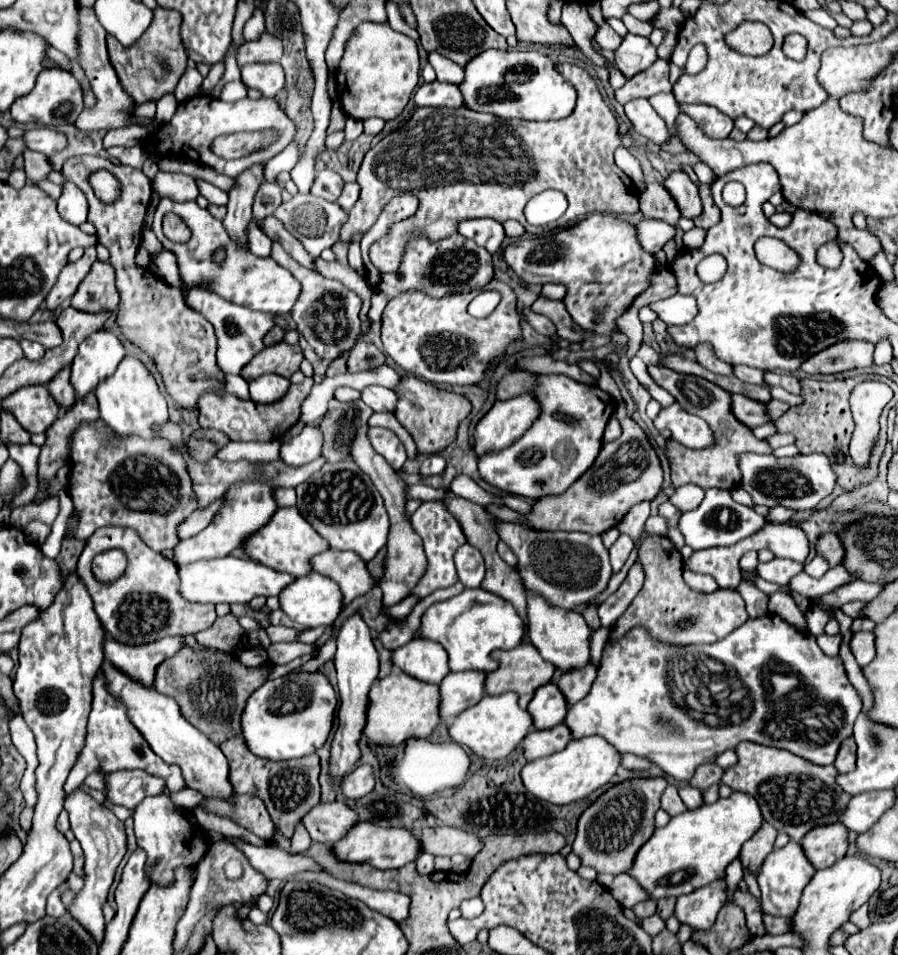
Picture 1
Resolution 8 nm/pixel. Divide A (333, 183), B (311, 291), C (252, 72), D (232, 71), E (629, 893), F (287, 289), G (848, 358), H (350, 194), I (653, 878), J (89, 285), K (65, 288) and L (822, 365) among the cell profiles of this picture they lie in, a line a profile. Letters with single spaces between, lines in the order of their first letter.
A
B
C
D
E
F
G L
H
I
J
K

